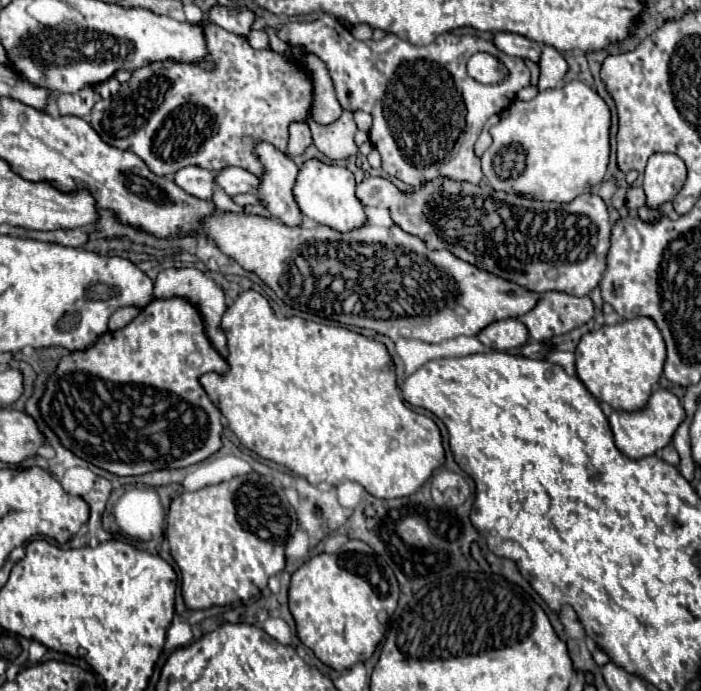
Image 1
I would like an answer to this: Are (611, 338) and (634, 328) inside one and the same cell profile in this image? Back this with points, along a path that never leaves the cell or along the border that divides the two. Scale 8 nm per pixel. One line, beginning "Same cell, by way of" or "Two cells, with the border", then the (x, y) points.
Same cell, by way of (620, 330)

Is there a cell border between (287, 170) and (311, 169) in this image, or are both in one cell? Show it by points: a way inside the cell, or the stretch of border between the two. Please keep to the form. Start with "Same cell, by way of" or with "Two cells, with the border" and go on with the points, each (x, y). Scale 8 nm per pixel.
Two cells, with the border (298, 166), (297, 178), (292, 188), (292, 194), (293, 199), (297, 202), (297, 207), (299, 207), (302, 216), (306, 220)

